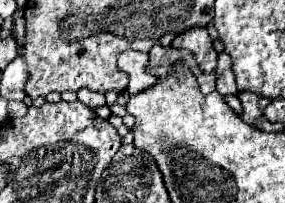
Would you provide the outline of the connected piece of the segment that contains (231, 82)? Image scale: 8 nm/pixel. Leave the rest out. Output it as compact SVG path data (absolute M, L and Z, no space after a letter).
M225 71L221 77L217 77L217 91L225 97L229 93L237 93L237 85L231 71Z

